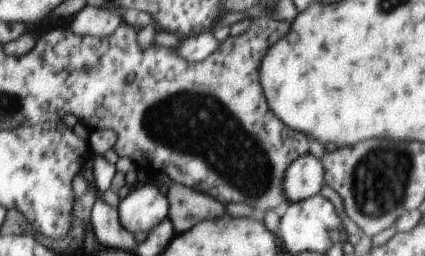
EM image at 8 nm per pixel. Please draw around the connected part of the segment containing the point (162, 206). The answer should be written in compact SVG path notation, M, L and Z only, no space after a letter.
M153 185L132 186L130 191L118 201L118 224L127 233L149 232L164 220L167 214L167 200Z

